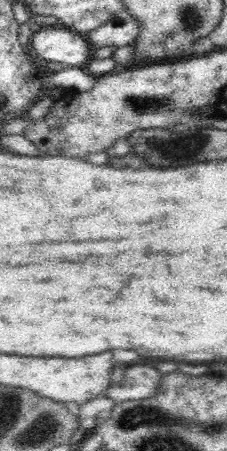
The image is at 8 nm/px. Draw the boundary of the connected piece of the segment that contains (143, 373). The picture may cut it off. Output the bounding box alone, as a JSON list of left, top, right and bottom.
[103,363,162,404]

